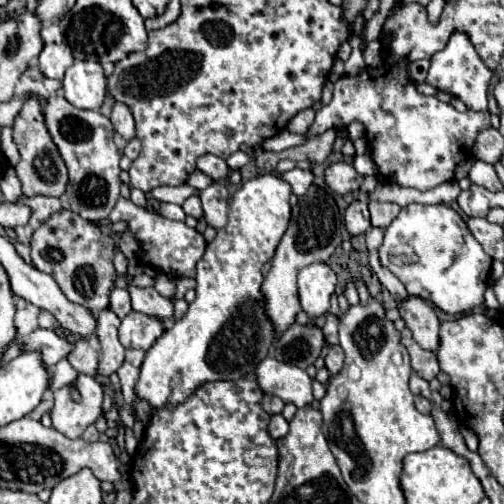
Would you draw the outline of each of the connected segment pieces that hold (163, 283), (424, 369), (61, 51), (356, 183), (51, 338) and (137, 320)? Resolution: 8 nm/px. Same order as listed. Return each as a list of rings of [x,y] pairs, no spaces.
[[[159,274],[155,278],[154,288],[159,294],[167,296],[167,298],[173,298],[173,294],[175,294],[175,282],[169,276],[163,276],[163,274]]]
[[[405,328],[401,330],[401,344],[407,348],[409,356],[411,356],[411,366],[413,370],[425,378],[425,380],[431,380],[439,374],[439,364],[437,364],[437,356],[435,352],[431,350],[423,350],[411,336],[411,332]]]
[[[44,23],[41,29],[43,50],[39,54],[39,70],[47,78],[63,78],[63,72],[73,64],[73,49],[66,43],[64,32],[61,28],[47,28]]]
[[[335,162],[325,170],[325,182],[333,192],[343,196],[359,190],[363,184],[363,176],[353,168],[353,164]]]
[[[37,328],[35,332],[23,336],[23,338],[17,338],[17,342],[23,344],[23,350],[39,350],[43,352],[43,362],[47,364],[49,370],[55,368],[55,364],[63,358],[67,358],[71,352],[73,352],[73,344],[67,342],[65,338],[57,336],[55,330],[43,330],[43,328]]]
[[[129,312],[119,326],[119,340],[125,348],[141,348],[149,350],[153,342],[163,334],[165,324],[159,320],[151,320],[151,316],[143,316],[139,312]]]

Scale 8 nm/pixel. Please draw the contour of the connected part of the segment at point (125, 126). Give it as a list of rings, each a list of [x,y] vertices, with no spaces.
[[[115,102],[113,112],[111,112],[111,122],[113,122],[115,130],[117,130],[125,140],[131,140],[131,138],[135,136],[133,114],[131,114],[129,106],[125,106],[123,102]]]

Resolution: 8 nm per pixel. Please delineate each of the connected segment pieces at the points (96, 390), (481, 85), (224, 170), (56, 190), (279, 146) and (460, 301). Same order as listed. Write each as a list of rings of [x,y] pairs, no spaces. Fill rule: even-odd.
[[[79,374],[75,382],[63,386],[55,392],[55,406],[51,410],[53,428],[67,438],[79,438],[83,430],[97,422],[103,414],[103,390],[95,378]],[[71,388],[79,392],[81,400],[71,398]]]
[[[457,32],[455,36],[451,36],[449,44],[441,52],[435,52],[431,56],[431,68],[429,68],[427,82],[435,86],[437,90],[443,90],[443,92],[449,92],[461,98],[469,110],[487,110],[487,90],[489,90],[491,76],[493,72],[481,62],[469,38]]]
[[[205,154],[197,160],[197,168],[201,172],[205,172],[207,176],[211,176],[213,180],[221,180],[221,178],[227,178],[229,174],[229,166],[223,158],[219,156],[213,156],[213,154]]]
[[[33,96],[25,98],[21,112],[17,114],[17,118],[13,122],[13,140],[15,140],[19,154],[21,154],[19,162],[15,164],[15,172],[23,184],[23,194],[25,196],[35,196],[35,194],[61,196],[67,188],[67,182],[69,182],[67,166],[65,166],[55,142],[51,140],[41,104],[37,98],[33,98]]]
[[[285,129],[273,136],[273,138],[267,138],[267,140],[261,144],[261,150],[281,152],[281,150],[287,150],[287,148],[297,146],[297,144],[301,144],[301,135],[293,134]]]
[[[443,204],[405,206],[387,226],[379,258],[405,284],[411,296],[423,296],[423,300],[433,302],[447,314],[461,314],[479,306],[489,286],[491,256],[473,238],[463,218]]]

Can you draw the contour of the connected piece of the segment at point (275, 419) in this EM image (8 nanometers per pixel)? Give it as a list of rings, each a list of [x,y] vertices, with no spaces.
[[[273,414],[269,422],[269,434],[277,440],[277,438],[283,438],[287,432],[289,432],[289,422],[281,414]]]

